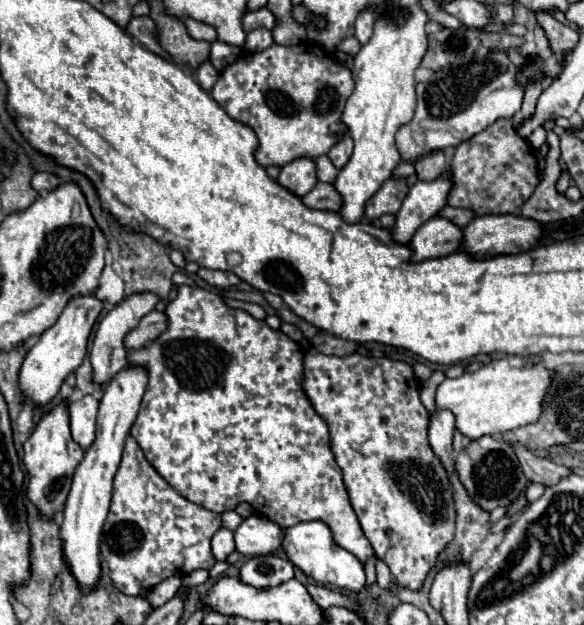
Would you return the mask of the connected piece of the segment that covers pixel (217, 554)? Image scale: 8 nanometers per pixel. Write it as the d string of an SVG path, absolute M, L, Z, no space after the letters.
M220 527L212 537L212 555L216 561L224 561L234 551L234 533L226 527Z

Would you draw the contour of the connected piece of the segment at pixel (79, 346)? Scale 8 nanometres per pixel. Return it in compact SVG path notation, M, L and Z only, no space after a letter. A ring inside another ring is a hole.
M90 293L88 297L76 297L76 301L68 301L64 313L60 313L58 321L52 329L46 329L36 343L30 347L22 369L20 369L20 389L24 397L32 399L36 405L46 405L60 389L62 381L68 373L76 371L86 355L86 345L90 331L102 311L102 301L96 301L96 295Z

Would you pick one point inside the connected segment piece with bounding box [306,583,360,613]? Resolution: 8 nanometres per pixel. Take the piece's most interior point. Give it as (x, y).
(326, 598)

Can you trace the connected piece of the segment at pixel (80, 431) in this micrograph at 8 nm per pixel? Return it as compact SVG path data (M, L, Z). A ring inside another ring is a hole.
M84 395L80 401L68 405L70 411L70 429L72 439L82 447L88 449L96 435L96 413L98 401L92 395Z

